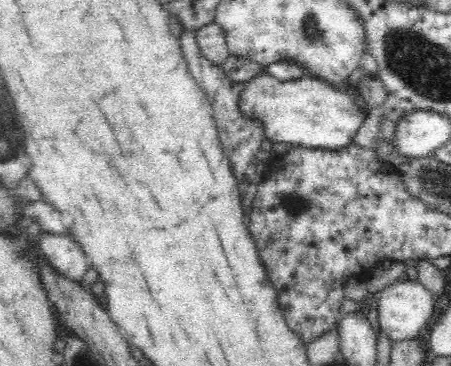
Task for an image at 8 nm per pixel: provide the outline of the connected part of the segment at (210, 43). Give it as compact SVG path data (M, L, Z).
M215 21L195 30L195 38L200 53L214 65L221 66L229 55L224 30Z

